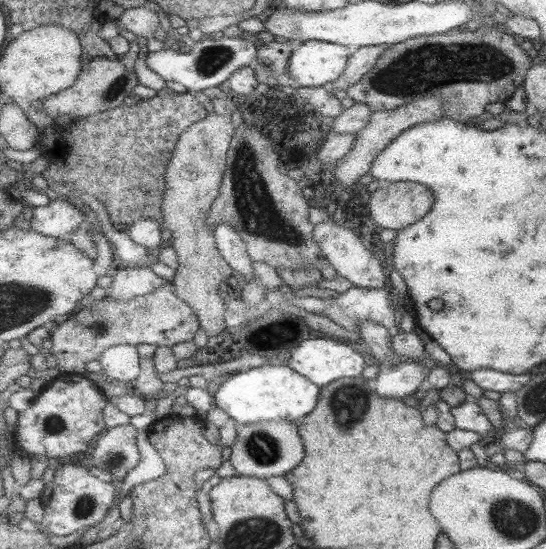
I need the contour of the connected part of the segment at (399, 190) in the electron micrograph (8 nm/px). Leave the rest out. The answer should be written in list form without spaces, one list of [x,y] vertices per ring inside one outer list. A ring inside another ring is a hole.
[[[411,181],[383,184],[370,200],[371,217],[379,229],[398,233],[421,222],[437,204],[436,194],[427,185]]]

